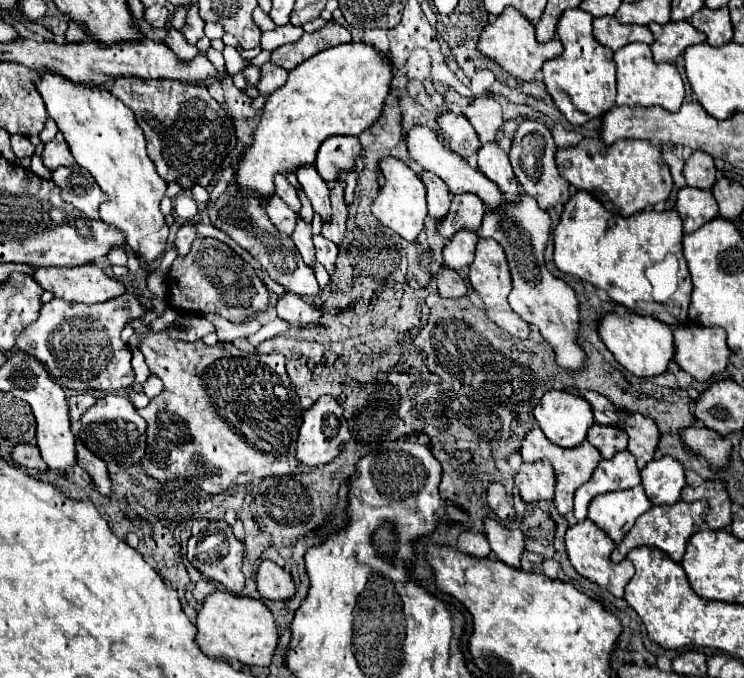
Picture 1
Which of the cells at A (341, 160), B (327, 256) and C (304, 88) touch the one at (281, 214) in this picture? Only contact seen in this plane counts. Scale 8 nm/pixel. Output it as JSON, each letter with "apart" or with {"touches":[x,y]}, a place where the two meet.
{"A":"apart","B":"apart","C":{"touches":[268,197]}}

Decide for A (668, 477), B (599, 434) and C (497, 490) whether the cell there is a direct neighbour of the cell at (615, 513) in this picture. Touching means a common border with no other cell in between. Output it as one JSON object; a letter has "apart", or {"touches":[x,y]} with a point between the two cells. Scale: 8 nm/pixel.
{"A":{"touches":[646,495]},"B":"apart","C":"apart"}

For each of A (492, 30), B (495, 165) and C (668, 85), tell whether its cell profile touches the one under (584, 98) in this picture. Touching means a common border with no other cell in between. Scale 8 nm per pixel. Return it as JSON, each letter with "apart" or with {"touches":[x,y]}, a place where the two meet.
{"A":{"touches":[554,57]},"B":"apart","C":{"touches":[616,77]}}

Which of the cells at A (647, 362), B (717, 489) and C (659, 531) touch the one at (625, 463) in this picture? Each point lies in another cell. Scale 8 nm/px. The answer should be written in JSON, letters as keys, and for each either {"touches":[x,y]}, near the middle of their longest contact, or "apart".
{"A":"apart","B":"apart","C":"apart"}

